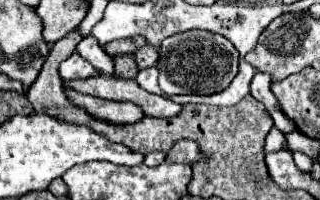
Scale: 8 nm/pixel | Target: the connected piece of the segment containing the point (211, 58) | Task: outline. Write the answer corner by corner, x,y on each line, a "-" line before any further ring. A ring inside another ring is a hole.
205,30
181,32
175,36
169,36
161,44
159,62
157,62
159,86
167,96
171,94
215,94
215,92
225,90
235,78
237,60
239,60
239,52
227,38
213,34
213,32
205,32

